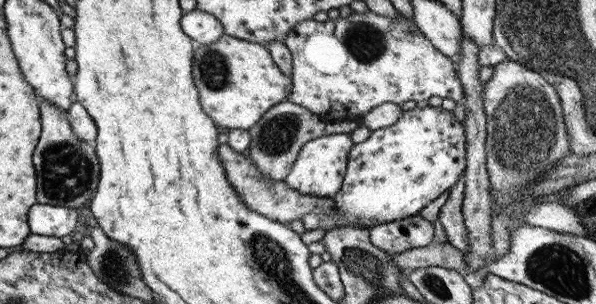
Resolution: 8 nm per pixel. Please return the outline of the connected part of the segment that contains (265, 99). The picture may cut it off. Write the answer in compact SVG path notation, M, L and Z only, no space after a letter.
M222 33L216 42L195 45L191 62L191 75L198 91L200 106L214 124L228 129L248 130L260 117L284 97L289 97L291 78L284 76L274 64L266 46L246 42Z

